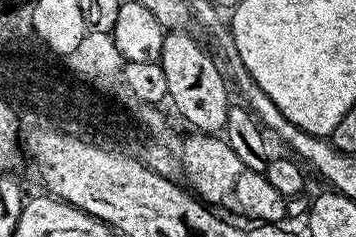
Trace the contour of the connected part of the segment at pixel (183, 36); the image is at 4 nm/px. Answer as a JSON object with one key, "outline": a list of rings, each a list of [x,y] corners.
{"outline":[[[171,31],[162,40],[161,65],[164,69],[164,78],[168,84],[166,90],[169,102],[174,102],[174,107],[194,126],[195,132],[218,133],[226,126],[228,109],[232,105],[232,99],[226,92],[228,88],[227,78],[220,70],[219,64],[202,49],[201,45],[186,31]]]}

